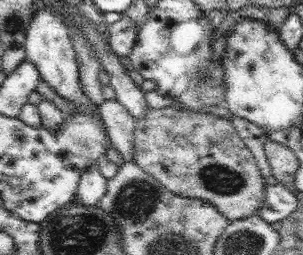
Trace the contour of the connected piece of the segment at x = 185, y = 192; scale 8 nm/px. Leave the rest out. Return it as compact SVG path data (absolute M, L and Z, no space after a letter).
M174 106L160 110L147 107L144 118L135 122L134 161L173 194L207 201L230 221L257 214L265 199L265 180L259 172L255 157L245 146L230 120L215 114L202 114Z

